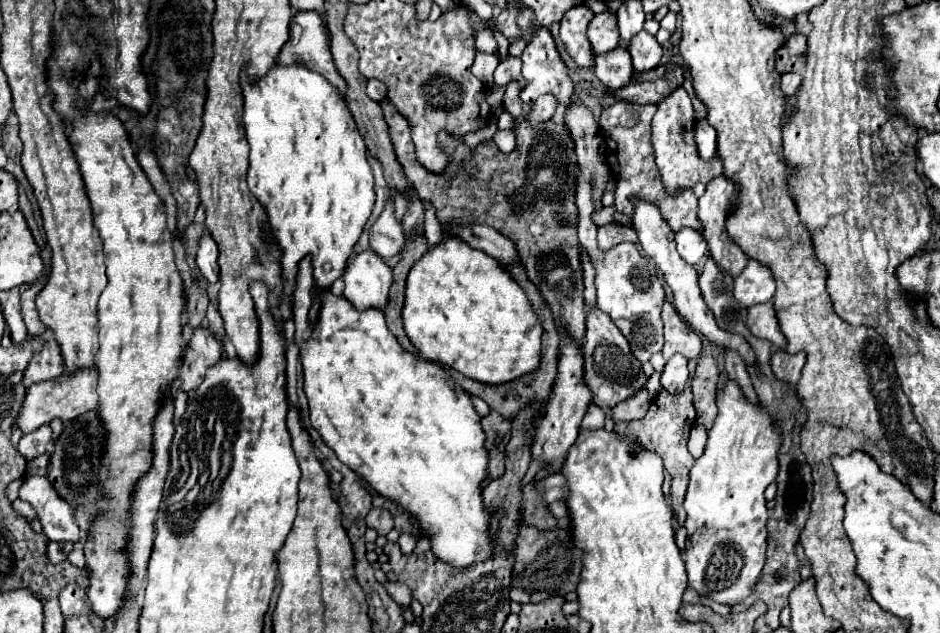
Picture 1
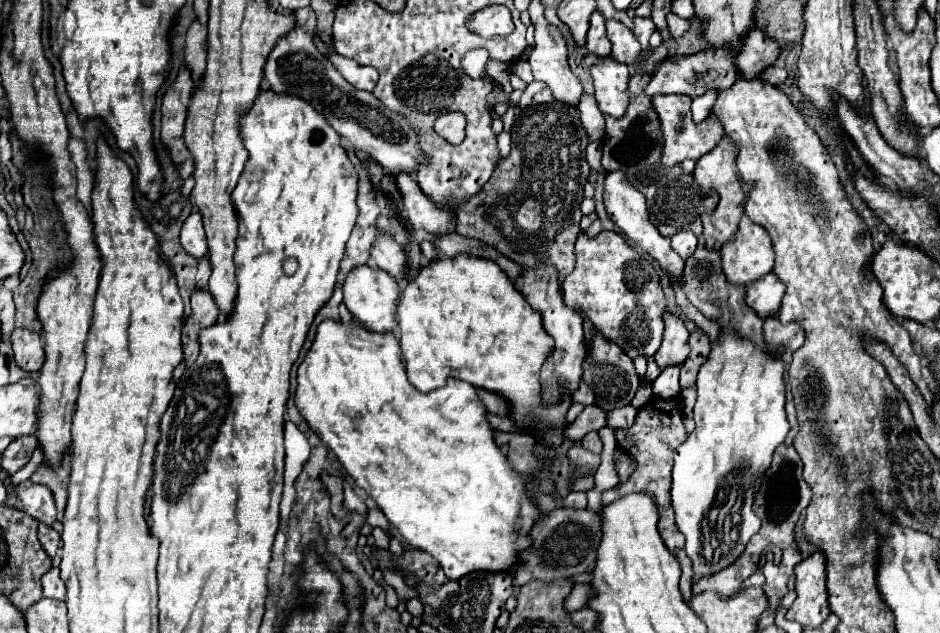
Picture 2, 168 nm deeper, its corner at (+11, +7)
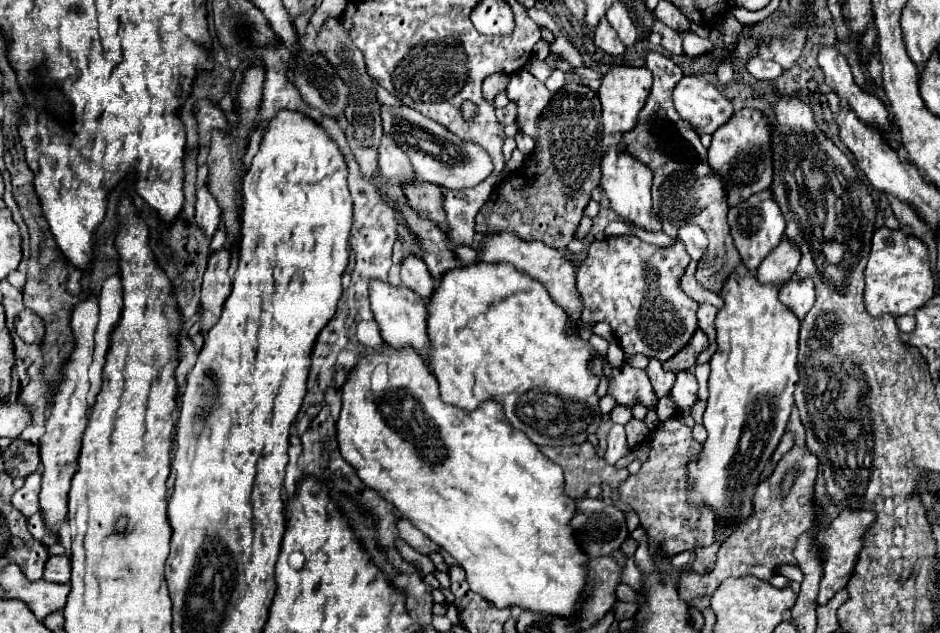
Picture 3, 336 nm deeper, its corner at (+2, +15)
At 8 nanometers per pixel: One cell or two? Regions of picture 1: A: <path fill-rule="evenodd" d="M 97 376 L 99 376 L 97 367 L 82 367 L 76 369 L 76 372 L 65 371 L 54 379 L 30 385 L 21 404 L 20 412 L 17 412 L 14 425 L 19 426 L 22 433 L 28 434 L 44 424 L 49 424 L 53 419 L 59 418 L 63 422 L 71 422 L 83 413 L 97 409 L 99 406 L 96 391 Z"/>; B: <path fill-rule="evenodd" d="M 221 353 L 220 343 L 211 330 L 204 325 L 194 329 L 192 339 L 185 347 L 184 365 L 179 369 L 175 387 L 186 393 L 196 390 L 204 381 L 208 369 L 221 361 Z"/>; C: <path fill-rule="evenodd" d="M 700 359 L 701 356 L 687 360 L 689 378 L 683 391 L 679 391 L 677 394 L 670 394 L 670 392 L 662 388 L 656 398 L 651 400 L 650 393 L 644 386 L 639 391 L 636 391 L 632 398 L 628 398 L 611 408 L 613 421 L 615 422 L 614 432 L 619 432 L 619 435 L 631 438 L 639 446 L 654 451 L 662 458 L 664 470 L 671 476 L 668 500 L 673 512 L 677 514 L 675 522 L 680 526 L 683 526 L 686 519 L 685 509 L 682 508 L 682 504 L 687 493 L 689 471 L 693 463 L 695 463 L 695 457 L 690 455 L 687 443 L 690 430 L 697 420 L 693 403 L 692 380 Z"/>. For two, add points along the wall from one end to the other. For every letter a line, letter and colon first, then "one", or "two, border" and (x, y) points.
A: one
B: one
C: two, border (651, 400), (645, 415), (641, 418), (615, 422)

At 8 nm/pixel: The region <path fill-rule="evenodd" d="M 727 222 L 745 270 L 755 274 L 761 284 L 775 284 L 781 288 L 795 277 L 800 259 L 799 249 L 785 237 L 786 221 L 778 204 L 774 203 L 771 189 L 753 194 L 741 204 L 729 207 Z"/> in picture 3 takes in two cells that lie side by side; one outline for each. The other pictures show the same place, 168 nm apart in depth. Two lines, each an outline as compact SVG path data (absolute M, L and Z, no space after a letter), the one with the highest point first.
M771 189L763 190L758 194L749 196L741 204L729 207L727 222L731 236L742 259L745 270L755 274L760 263L770 255L770 252L781 244L785 238L786 221L781 214L778 204L774 203Z
M785 237L781 244L778 244L777 248L774 248L774 251L760 263L755 272L756 278L761 284L775 284L777 288L781 288L795 277L799 259L799 249Z

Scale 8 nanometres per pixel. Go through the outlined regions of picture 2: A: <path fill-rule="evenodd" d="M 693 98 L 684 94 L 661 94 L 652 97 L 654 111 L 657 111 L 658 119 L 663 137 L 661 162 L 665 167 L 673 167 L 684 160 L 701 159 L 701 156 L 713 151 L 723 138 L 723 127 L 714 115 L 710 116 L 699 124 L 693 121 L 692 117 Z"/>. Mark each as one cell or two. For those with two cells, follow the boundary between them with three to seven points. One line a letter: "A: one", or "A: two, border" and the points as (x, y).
A: one

